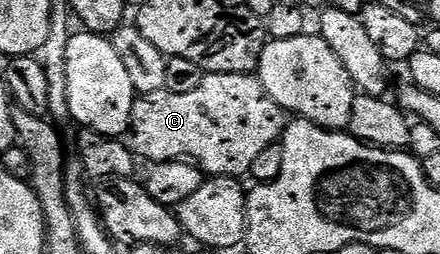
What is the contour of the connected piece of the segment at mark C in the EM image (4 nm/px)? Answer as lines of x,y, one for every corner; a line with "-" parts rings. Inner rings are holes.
209,73
204,76
202,83
198,83
198,87
194,87
194,91
189,91
186,95
174,95
167,91
161,91
159,93
145,93
137,96
132,108
132,124
130,126
130,138
132,137
132,141
130,140
130,145
143,160
145,157
148,163
187,159
189,162
195,163
199,168
203,169
205,174
214,177
234,177
240,179
243,178
243,173
244,176
251,174
254,167
254,159
258,159
258,154
261,151
266,151
266,147
275,145
281,140
285,124
285,110
281,109
278,103
274,103
274,99
270,99
270,95
262,87
259,76
251,73

